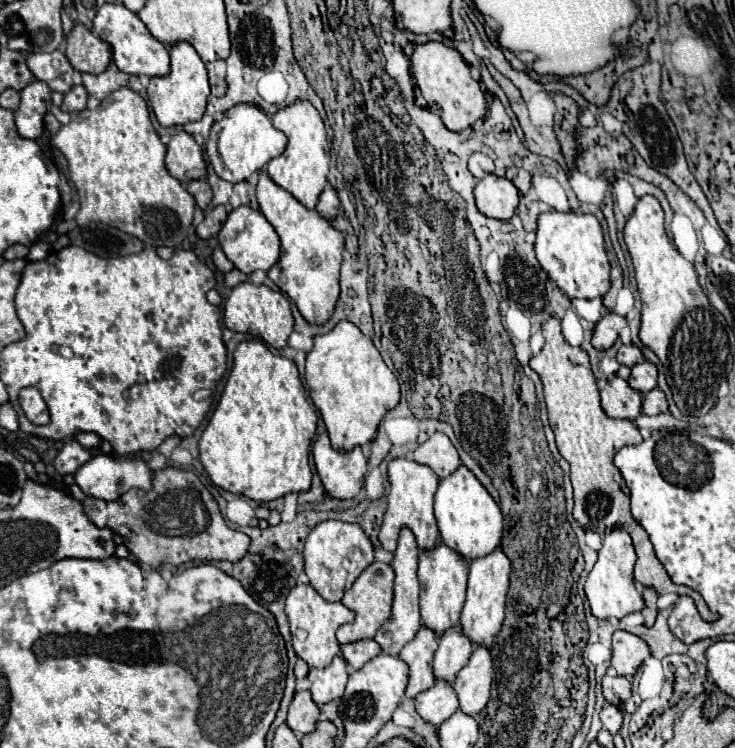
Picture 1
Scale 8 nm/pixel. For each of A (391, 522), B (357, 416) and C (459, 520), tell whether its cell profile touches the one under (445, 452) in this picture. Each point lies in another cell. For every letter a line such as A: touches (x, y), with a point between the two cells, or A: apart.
A: touches (426, 465)
B: apart
C: touches (450, 473)

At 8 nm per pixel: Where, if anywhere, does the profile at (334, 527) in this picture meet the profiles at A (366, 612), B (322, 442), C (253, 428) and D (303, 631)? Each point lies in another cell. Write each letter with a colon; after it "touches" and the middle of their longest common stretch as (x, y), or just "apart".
A: touches (355, 579)
B: apart
C: apart
D: touches (321, 596)

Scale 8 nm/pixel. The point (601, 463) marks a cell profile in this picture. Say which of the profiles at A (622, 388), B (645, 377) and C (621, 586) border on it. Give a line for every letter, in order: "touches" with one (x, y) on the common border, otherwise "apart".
A: touches (607, 414)
B: apart
C: touches (633, 547)

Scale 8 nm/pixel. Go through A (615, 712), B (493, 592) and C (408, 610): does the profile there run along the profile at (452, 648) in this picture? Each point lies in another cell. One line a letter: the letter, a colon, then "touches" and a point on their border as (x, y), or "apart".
A: apart
B: touches (466, 636)
C: apart

